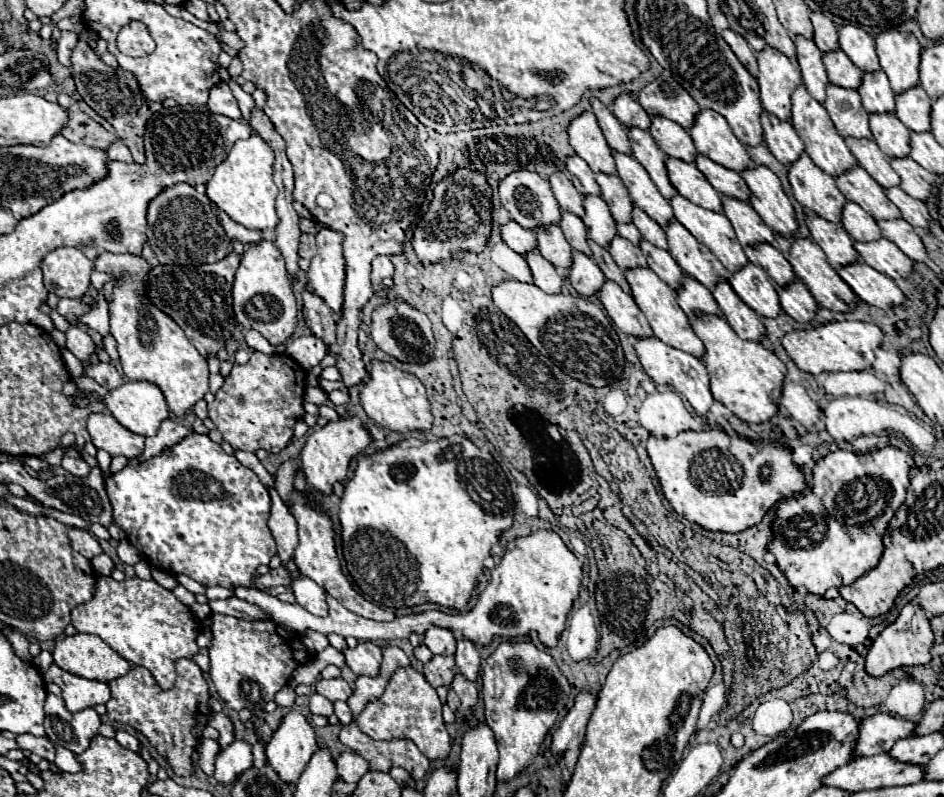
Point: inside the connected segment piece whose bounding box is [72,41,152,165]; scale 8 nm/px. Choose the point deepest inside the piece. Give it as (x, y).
(114, 94)

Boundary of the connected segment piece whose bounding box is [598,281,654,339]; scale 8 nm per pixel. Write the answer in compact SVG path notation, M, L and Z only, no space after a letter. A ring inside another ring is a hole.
M606 281L598 293L608 317L616 323L616 327L632 337L654 337L644 313L638 309L634 299L624 293L614 281Z

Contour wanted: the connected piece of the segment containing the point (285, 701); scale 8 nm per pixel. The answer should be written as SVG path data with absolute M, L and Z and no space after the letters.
M286 685L286 687L282 687L282 691L278 691L278 695L274 697L274 703L276 703L278 707L290 707L290 705L294 705L294 699L296 699L294 689L290 689L290 687Z

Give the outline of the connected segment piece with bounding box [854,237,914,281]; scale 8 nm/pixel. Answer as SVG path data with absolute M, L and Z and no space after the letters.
M878 239L872 243L854 243L856 251L860 253L860 259L864 263L868 263L870 267L874 267L876 271L896 279L906 279L912 273L912 265L914 261L910 257L906 257L892 241L888 239Z

